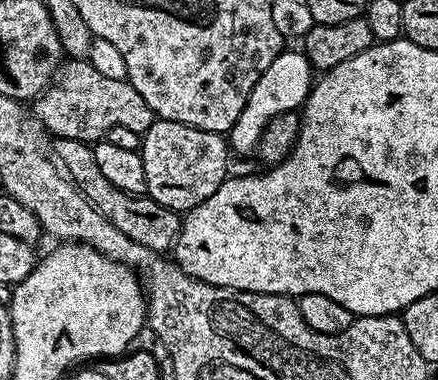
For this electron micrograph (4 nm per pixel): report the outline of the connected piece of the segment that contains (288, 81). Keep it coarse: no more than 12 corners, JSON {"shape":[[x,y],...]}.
{"shape":[[282,49],[255,81],[227,132],[252,156],[279,113],[304,108],[315,69],[304,50]]}

